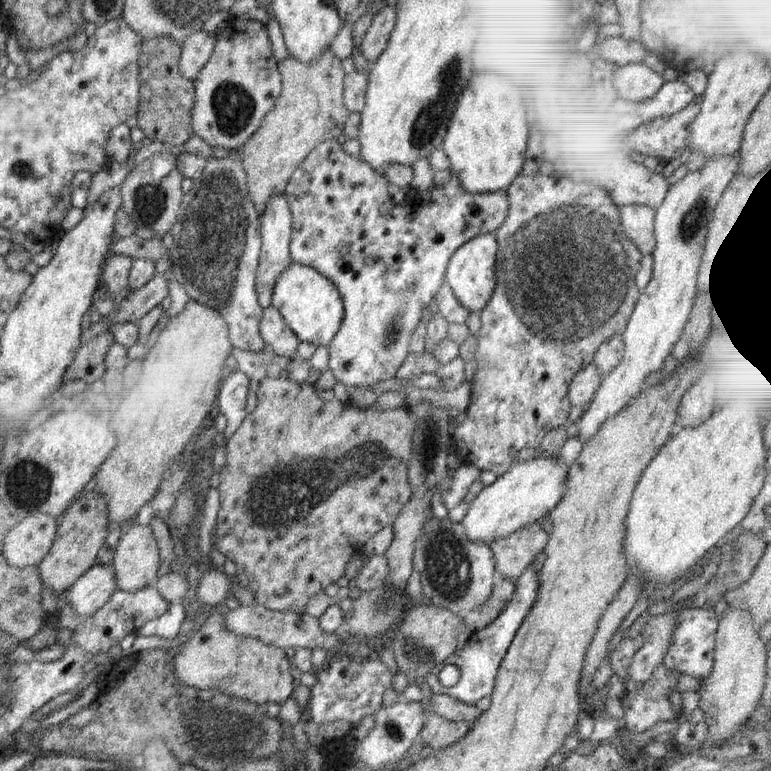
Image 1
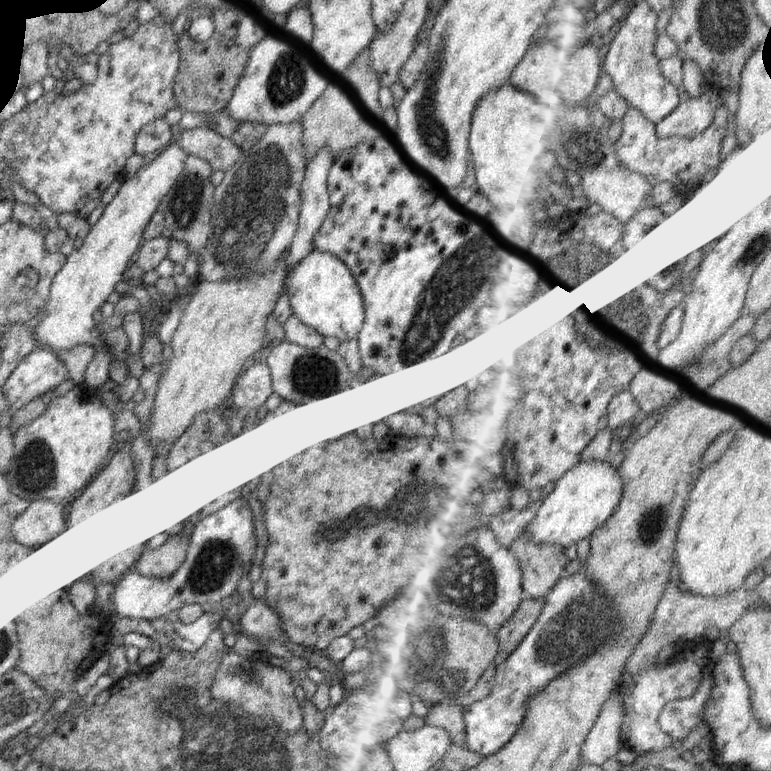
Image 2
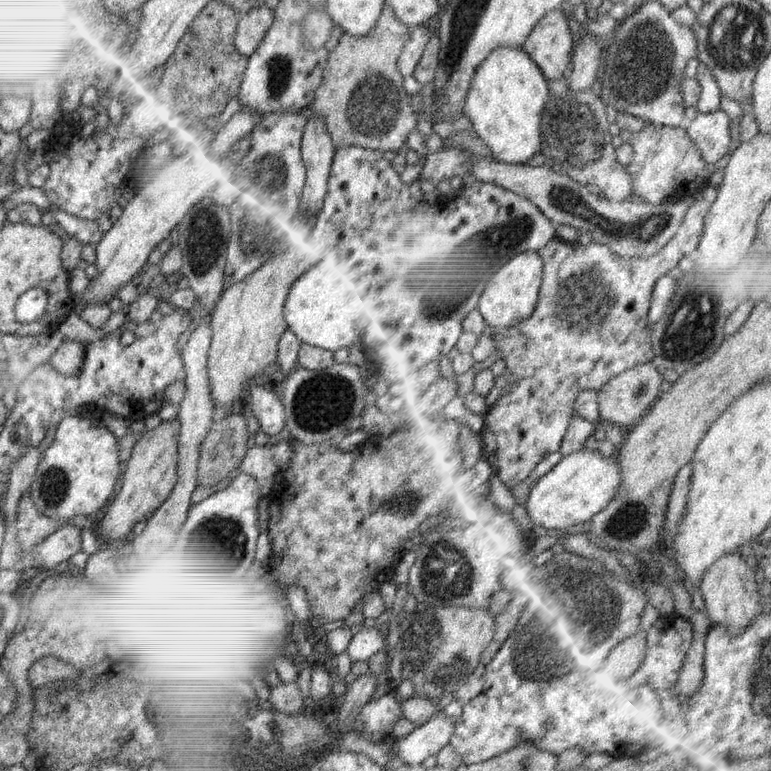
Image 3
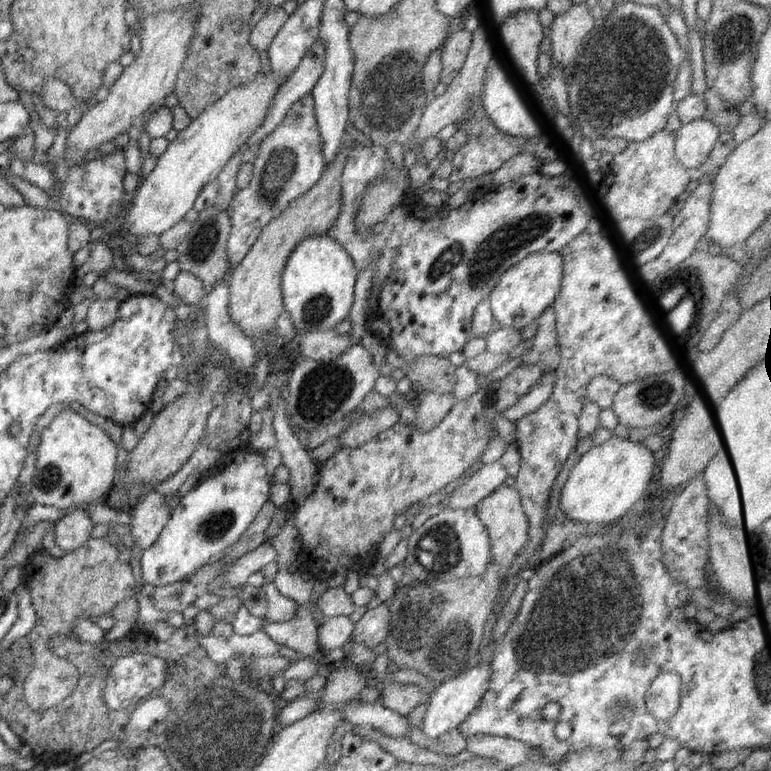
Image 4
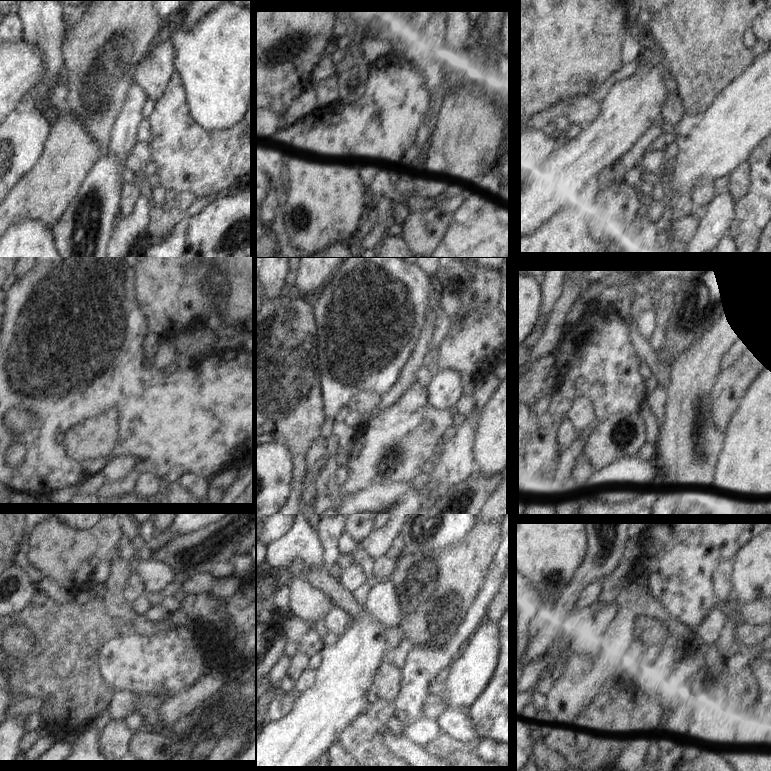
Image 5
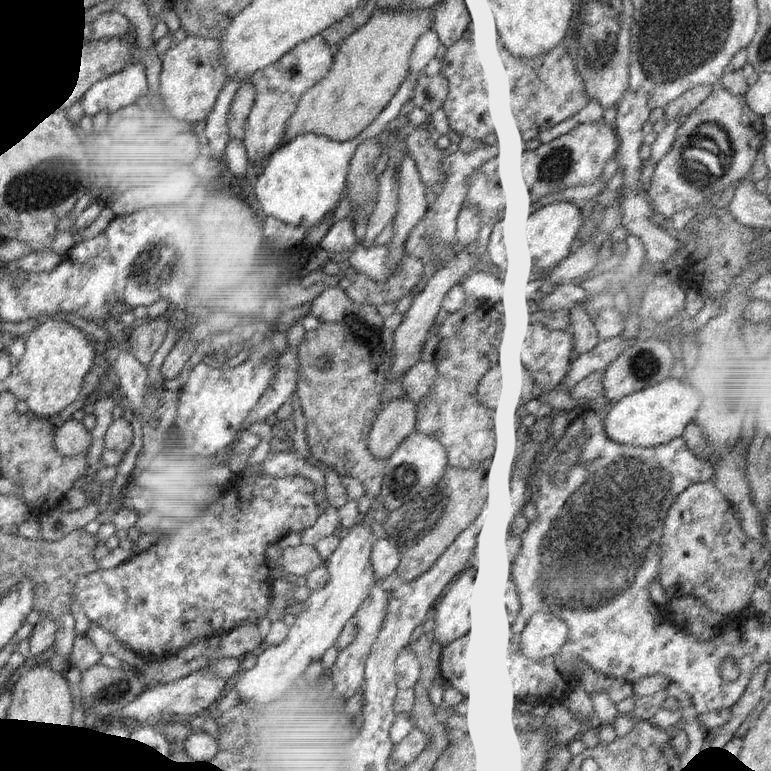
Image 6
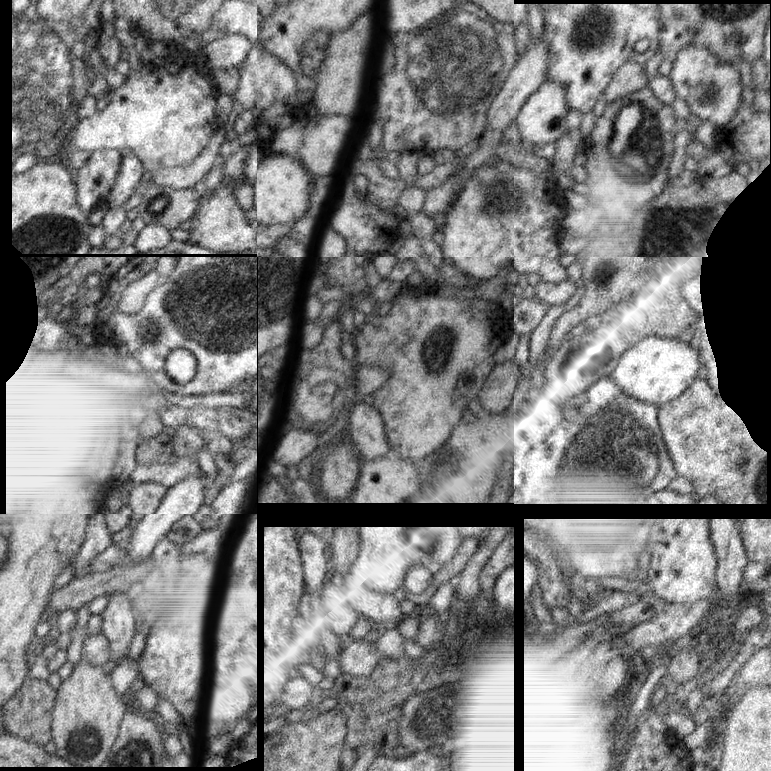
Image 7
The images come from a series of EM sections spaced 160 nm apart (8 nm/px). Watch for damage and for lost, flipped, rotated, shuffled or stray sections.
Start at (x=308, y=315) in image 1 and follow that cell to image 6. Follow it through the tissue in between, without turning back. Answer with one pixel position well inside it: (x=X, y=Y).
(x=301, y=182)

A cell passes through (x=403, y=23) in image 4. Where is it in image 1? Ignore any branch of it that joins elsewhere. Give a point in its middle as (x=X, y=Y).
(x=312, y=112)

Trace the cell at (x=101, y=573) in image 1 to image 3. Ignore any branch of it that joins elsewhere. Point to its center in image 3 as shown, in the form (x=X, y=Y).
(x=217, y=546)

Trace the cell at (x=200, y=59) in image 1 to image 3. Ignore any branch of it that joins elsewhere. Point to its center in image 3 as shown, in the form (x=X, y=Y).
(x=251, y=28)

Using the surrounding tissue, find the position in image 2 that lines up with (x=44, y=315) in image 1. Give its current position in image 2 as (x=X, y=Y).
(x=70, y=304)

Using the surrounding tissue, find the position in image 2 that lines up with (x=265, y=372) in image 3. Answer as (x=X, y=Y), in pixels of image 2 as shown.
(x=252, y=350)

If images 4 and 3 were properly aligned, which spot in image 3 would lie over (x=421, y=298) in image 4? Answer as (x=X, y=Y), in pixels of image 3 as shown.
(x=406, y=295)

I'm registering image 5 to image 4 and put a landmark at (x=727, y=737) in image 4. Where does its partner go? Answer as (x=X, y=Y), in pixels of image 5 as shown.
(x=201, y=470)

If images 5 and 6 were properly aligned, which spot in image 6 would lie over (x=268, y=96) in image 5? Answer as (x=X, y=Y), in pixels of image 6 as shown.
(x=22, y=229)

